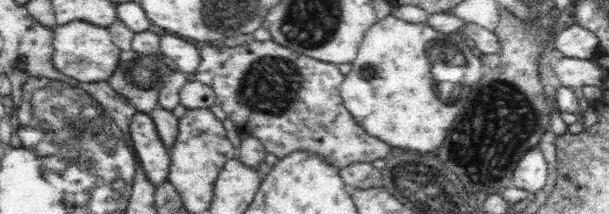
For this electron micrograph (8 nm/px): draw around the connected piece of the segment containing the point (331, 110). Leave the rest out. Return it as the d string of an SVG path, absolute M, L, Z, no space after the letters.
M254 40L249 44L242 44L239 47L226 47L220 45L219 47L203 47L199 49L201 53L201 61L199 67L195 71L196 80L202 84L206 84L212 87L214 94L216 95L216 104L222 108L227 119L234 122L234 128L236 132L242 137L244 134L253 135L262 142L264 149L267 152L274 153L278 159L294 153L294 151L311 151L311 153L319 153L329 159L329 163L338 167L340 170L343 167L349 166L353 163L372 163L375 159L382 159L386 157L386 154L392 149L391 145L384 143L381 139L372 137L362 126L358 125L356 120L352 118L352 115L344 107L342 98L340 98L339 88L343 83L345 77L340 73L340 70L335 64L325 63L317 61L316 59L301 55L298 52L291 51L286 47L280 46L274 40L258 41Z

